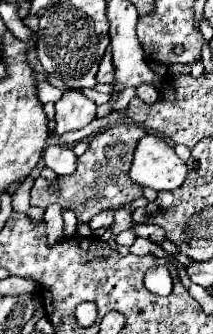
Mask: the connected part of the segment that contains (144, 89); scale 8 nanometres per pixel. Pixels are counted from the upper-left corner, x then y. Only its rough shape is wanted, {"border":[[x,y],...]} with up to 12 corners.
{"border":[[154,83],[136,87],[136,95],[144,103],[156,103],[158,89]]}

